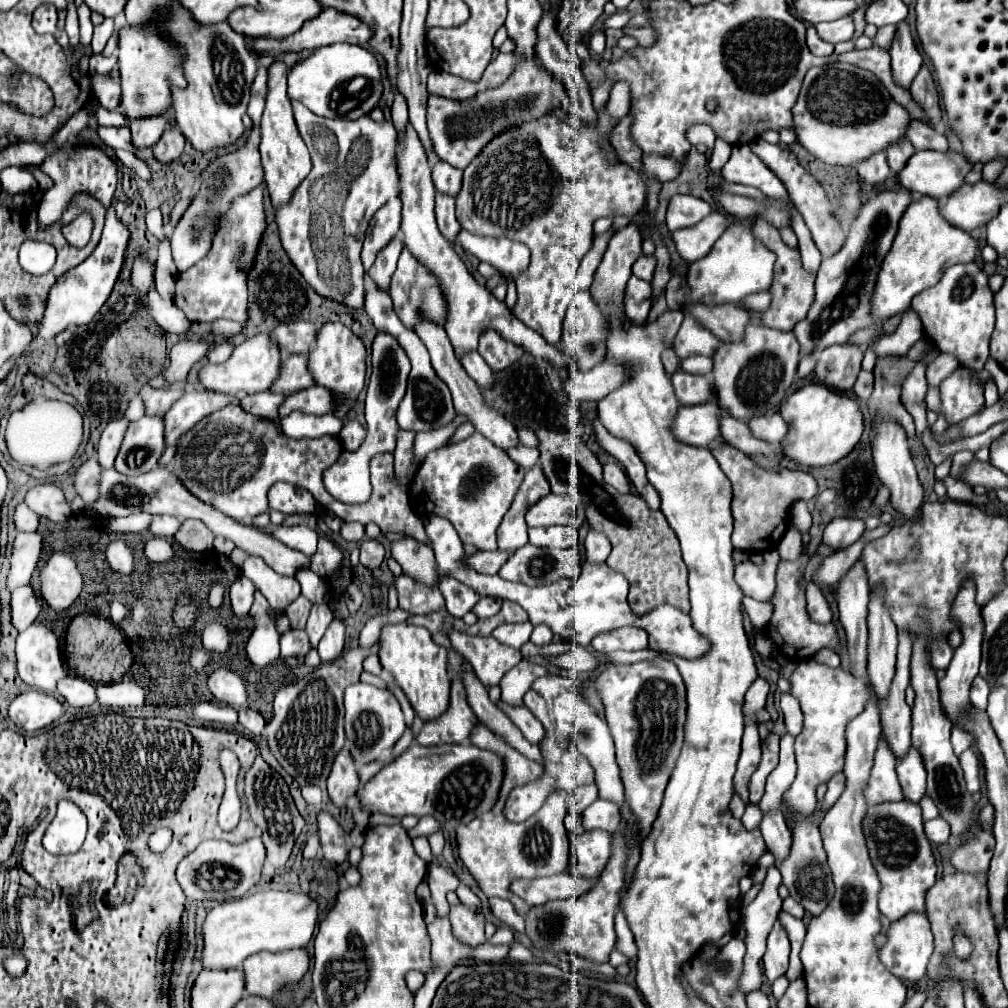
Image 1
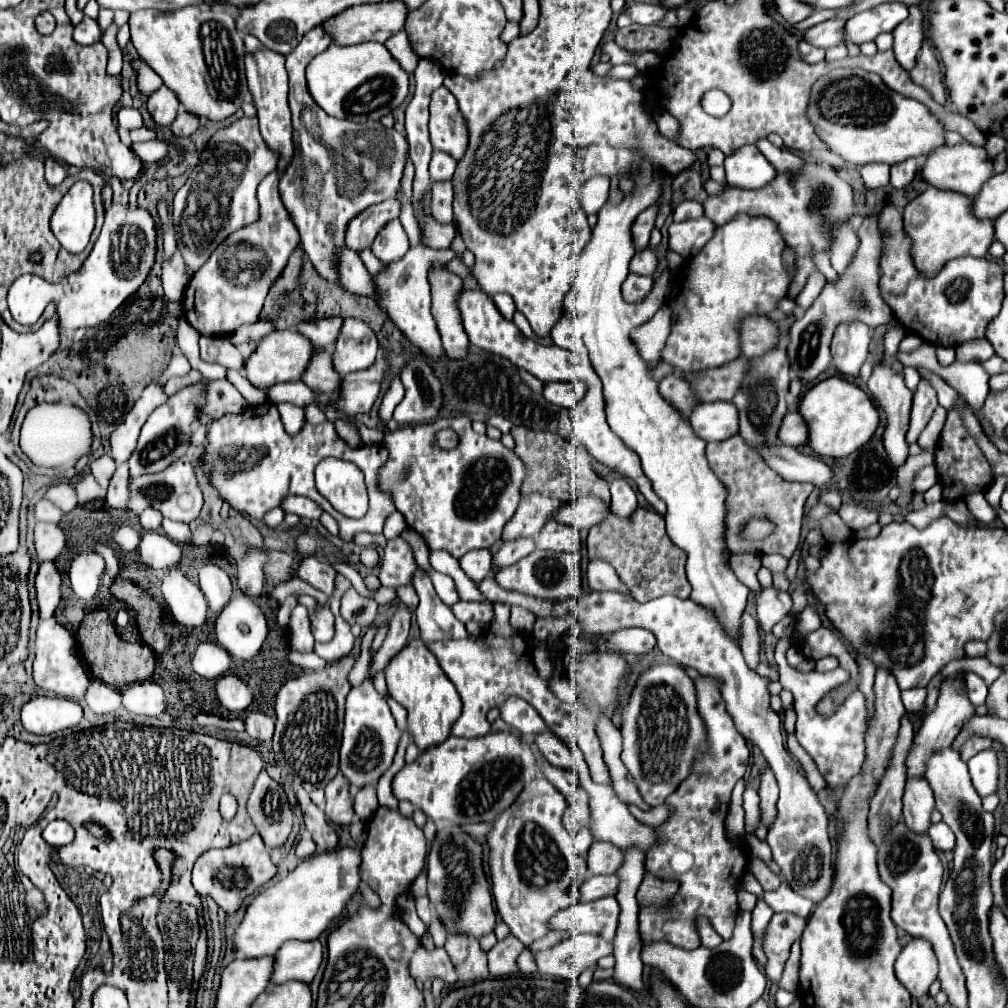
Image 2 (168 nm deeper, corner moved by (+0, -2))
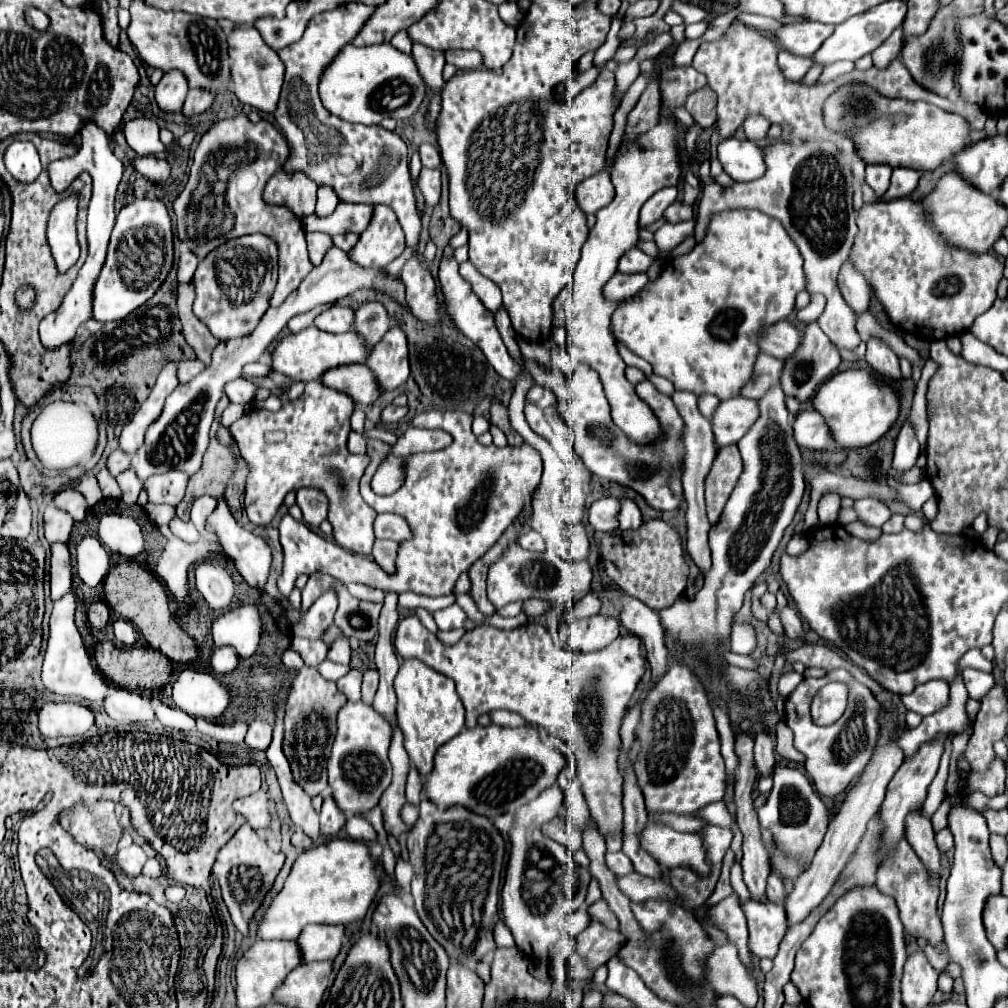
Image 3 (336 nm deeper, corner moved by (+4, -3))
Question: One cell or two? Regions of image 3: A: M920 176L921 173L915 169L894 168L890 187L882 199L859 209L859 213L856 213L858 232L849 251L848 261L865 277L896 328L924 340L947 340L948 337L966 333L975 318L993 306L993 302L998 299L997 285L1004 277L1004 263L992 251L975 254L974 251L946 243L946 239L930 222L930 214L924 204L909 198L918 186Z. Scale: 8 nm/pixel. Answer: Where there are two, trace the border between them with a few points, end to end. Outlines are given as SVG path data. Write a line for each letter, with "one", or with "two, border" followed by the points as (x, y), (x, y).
A: two, border (908, 197), (899, 197), (888, 201), (881, 200)

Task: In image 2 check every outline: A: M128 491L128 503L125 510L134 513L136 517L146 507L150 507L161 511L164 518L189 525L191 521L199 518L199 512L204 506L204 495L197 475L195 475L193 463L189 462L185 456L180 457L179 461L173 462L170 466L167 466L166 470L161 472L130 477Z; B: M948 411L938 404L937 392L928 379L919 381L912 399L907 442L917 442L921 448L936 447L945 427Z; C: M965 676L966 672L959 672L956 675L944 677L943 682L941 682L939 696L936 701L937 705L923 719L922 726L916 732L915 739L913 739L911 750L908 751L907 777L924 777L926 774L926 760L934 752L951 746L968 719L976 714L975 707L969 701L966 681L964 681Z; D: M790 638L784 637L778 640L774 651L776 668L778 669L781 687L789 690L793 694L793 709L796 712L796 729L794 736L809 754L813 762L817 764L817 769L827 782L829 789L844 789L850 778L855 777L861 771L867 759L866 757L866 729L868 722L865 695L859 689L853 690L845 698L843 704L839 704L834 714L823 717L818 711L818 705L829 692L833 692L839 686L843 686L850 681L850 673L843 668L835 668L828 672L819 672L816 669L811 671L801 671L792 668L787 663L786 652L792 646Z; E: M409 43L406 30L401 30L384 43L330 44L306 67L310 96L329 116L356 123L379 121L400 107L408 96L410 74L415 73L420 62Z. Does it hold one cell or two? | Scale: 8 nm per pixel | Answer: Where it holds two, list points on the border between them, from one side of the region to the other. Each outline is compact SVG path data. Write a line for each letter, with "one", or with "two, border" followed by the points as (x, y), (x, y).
A: one
B: two, border (938, 404), (920, 431), (916, 441)
C: one
D: one
E: two, border (384, 43), (390, 56), (409, 75)

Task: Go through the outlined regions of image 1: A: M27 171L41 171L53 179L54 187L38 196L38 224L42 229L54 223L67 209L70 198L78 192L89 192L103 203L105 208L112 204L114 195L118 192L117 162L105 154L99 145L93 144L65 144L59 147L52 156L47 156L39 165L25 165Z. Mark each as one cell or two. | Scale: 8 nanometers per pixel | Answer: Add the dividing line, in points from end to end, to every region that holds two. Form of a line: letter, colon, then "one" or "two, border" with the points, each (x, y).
A: one

